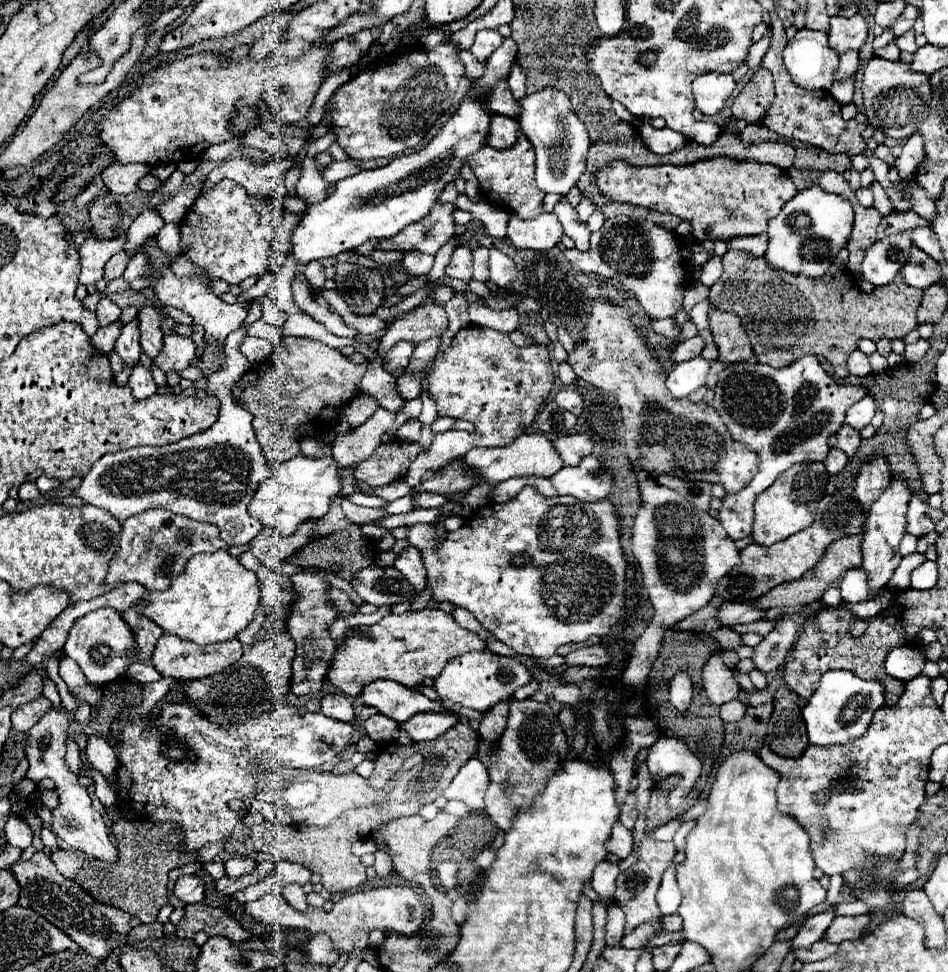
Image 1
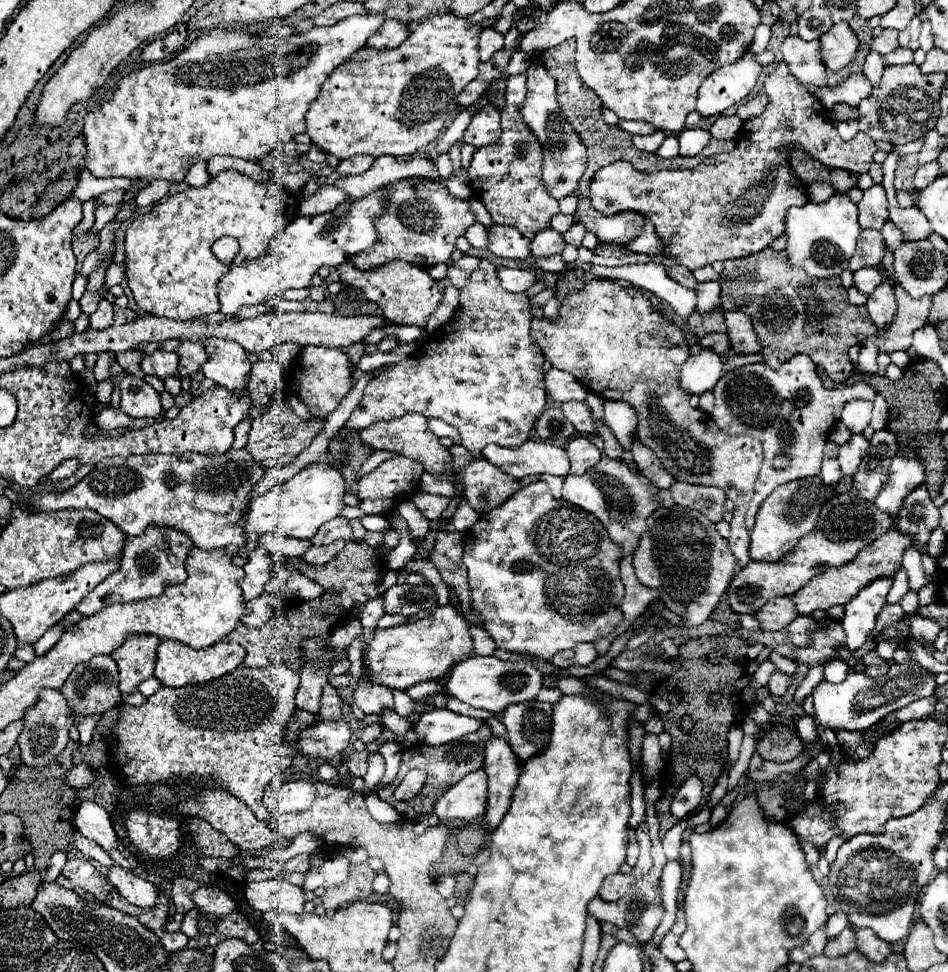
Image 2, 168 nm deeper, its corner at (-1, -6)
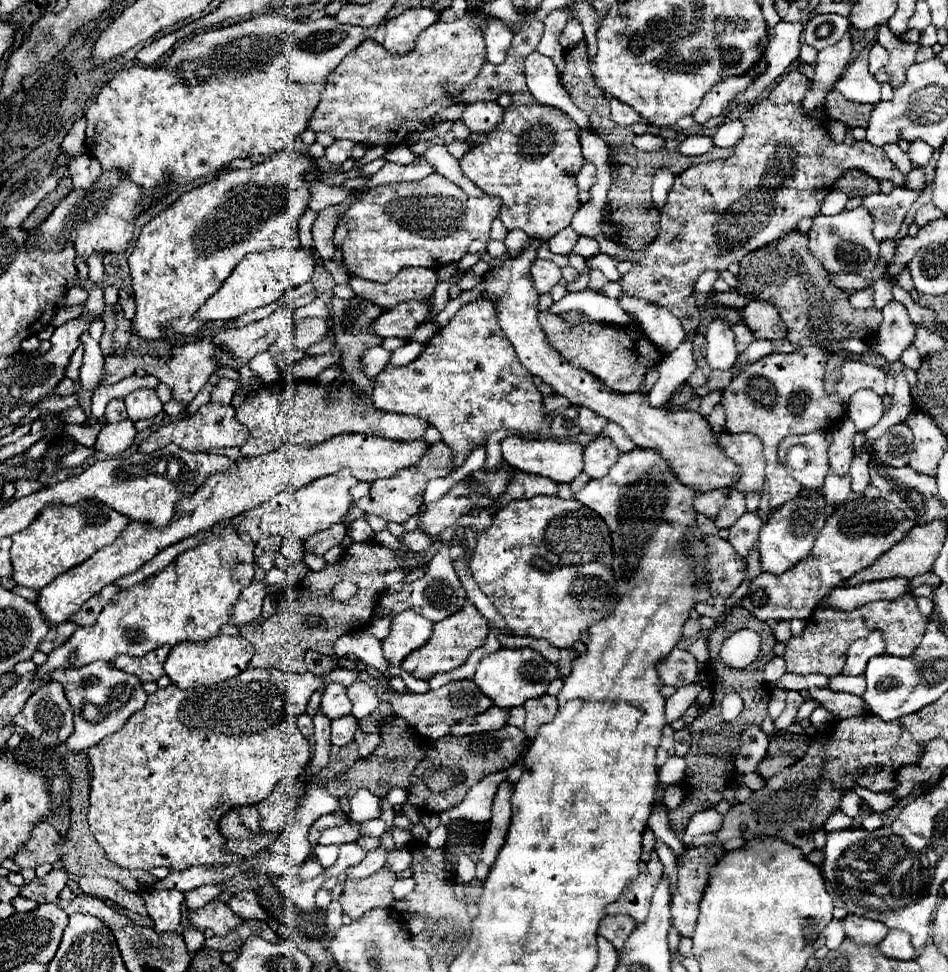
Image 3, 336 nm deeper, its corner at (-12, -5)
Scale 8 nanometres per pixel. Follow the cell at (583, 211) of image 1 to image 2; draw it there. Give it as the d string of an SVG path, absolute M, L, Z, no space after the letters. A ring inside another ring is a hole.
M574 223L572 229L568 233L564 233L564 241L574 245L574 247L580 247L584 235L586 235L586 229L582 229L582 223Z

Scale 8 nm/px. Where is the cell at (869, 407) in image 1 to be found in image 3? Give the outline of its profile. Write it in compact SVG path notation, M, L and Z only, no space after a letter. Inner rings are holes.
M859 390L851 396L847 416L853 420L857 432L865 432L867 428L875 426L883 416L883 402L881 396L869 390Z

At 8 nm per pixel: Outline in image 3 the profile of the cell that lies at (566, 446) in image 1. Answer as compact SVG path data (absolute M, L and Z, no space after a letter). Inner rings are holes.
M599 436L589 446L585 446L583 456L585 456L585 472L591 478L601 478L615 464L619 450L607 436Z

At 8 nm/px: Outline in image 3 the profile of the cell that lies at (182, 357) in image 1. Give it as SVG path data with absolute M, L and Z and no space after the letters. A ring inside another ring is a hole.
M277 314L267 316L259 322L253 322L243 328L221 330L213 336L215 344L225 344L225 352L237 360L237 364L247 364L255 354L265 352L281 334L289 332L291 322L275 320Z

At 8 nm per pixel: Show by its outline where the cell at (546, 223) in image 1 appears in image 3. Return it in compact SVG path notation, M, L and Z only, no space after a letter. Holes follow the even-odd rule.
M565 228L557 236L553 236L553 240L549 240L549 248L555 254L569 254L575 246L575 240L577 240L577 234L573 232L573 228Z

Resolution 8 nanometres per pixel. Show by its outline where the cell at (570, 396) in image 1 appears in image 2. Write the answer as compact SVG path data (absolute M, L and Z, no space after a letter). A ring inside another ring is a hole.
M566 401L566 403L562 403L562 411L578 433L598 435L596 425L594 425L592 415L590 415L590 409L584 401Z

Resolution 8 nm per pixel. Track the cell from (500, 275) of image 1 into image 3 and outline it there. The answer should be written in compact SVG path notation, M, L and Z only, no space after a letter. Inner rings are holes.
M535 260L531 266L531 278L533 286L539 294L549 292L559 280L561 280L561 268L549 260Z

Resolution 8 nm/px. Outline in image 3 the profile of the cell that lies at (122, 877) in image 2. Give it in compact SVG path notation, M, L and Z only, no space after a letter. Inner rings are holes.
M153 888L143 894L143 900L149 916L155 922L157 932L173 932L177 928L181 918L181 902L183 902L181 892L173 892L173 890L157 892Z

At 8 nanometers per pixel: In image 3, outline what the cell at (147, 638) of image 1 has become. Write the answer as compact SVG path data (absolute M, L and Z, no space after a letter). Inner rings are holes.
M161 646L141 658L135 658L135 656L117 656L111 664L123 672L129 672L129 674L135 674L141 682L155 682L157 678L161 678L165 672L163 672L163 664L167 660L167 654L169 654L169 646Z

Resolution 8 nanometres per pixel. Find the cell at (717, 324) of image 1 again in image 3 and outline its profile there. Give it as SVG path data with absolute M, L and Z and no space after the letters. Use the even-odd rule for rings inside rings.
M751 300L743 308L743 322L749 326L757 340L781 340L787 334L777 308L773 308L773 304L769 302Z

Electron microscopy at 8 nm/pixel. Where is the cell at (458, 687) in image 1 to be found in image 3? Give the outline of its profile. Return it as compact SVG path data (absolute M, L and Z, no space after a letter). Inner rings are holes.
M501 648L499 652L489 654L479 662L473 682L477 684L477 688L481 688L481 692L485 692L485 696L489 696L489 700L493 700L495 706L513 708L513 706L523 706L525 700L529 698L543 696L547 692L549 682L557 676L559 676L557 668L551 662L547 662L539 652L529 648L521 650Z

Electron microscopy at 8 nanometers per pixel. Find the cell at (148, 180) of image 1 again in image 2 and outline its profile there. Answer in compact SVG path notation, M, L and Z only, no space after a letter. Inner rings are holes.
M106 191L104 195L96 197L96 205L118 205L122 201L122 191Z

